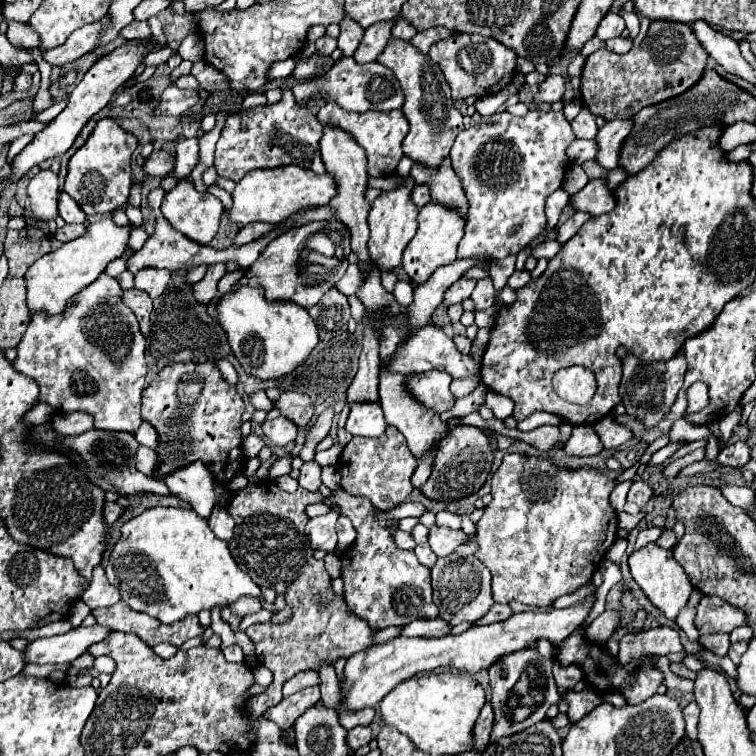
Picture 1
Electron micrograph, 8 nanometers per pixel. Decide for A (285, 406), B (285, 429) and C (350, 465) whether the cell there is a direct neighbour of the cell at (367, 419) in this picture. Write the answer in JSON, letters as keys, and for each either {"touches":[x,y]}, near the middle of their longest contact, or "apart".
{"A":"apart","B":"apart","C":{"touches":[373,436]}}

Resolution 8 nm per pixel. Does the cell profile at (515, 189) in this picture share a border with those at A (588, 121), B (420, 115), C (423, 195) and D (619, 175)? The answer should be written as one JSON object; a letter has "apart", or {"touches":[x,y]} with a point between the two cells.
{"A":{"touches":[572,129]},"B":{"touches":[454,140]},"C":"apart","D":"apart"}

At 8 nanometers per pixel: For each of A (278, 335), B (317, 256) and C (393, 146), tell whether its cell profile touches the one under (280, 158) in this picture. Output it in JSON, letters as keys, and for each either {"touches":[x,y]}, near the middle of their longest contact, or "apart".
{"A":"apart","B":"apart","C":{"touches":[319,121]}}

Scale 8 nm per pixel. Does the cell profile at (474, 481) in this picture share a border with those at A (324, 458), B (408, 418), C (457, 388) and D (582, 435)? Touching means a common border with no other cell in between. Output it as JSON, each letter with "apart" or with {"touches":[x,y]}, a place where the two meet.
{"A":"apart","B":{"touches":[440,442]},"C":"apart","D":"apart"}

